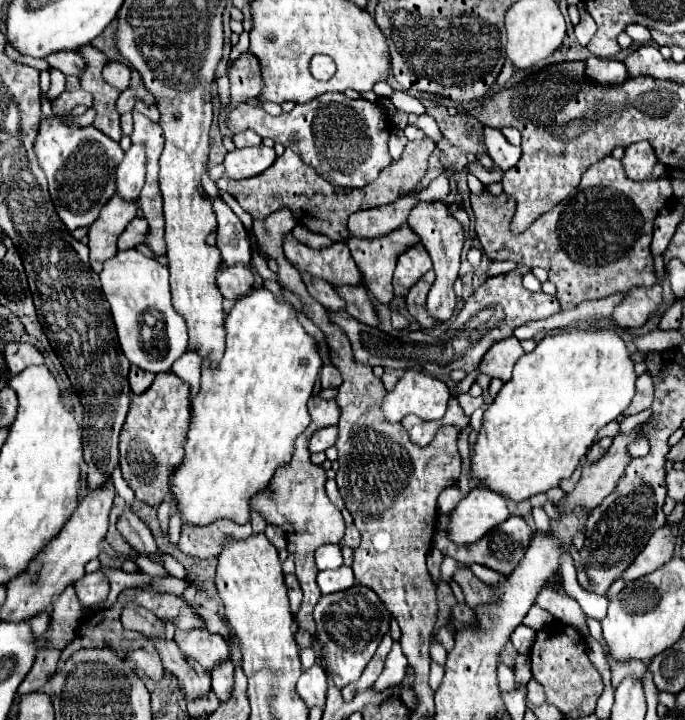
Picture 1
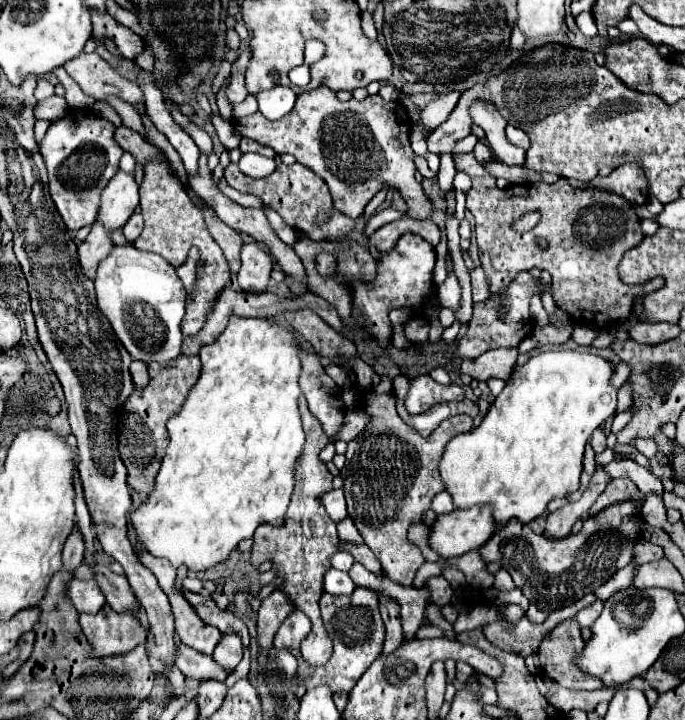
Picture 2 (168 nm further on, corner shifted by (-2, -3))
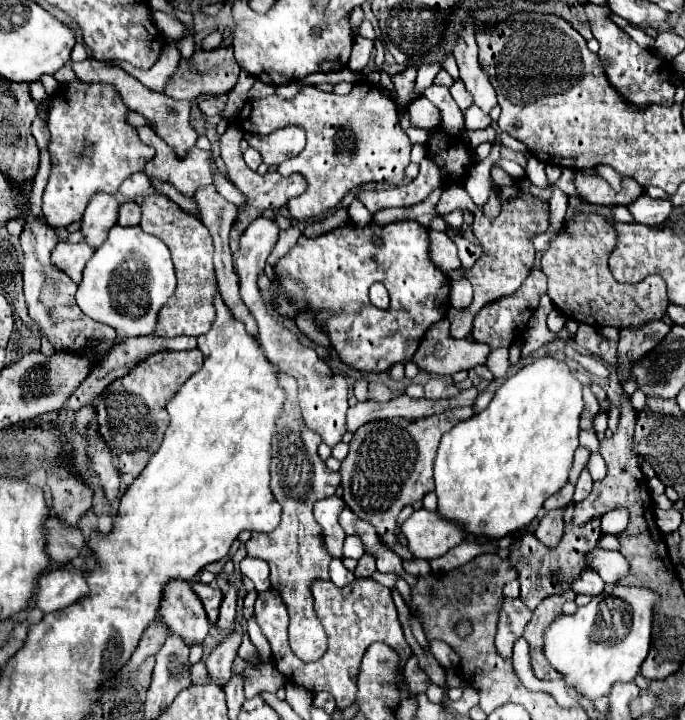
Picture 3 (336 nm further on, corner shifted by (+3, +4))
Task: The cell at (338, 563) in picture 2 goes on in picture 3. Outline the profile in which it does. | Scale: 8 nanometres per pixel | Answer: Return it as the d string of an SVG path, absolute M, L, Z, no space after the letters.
M358 534L346 536L346 540L344 540L344 556L360 560L362 554L364 554L364 544L362 544L360 536L358 536Z

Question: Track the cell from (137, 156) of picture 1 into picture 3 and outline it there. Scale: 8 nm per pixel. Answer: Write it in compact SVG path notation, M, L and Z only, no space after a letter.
M96 194L80 222L80 232L84 234L84 242L98 250L106 240L110 228L118 220L118 202L112 194Z

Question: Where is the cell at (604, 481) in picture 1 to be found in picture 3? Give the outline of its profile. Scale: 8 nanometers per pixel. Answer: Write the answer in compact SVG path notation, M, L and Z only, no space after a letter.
M554 510L554 512L548 512L538 528L536 528L536 538L546 546L546 548L556 548L562 534L564 534L564 522L562 522L562 512L564 510Z

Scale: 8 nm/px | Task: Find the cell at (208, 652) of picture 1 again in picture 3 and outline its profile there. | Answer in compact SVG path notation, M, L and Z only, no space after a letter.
M174 580L166 586L160 614L166 626L184 640L200 644L210 630L210 622L200 598L184 580Z

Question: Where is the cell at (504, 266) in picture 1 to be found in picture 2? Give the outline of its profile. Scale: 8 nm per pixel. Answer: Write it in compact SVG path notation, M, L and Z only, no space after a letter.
M475 267L471 271L471 285L473 285L473 301L485 301L489 297L489 283L481 267Z

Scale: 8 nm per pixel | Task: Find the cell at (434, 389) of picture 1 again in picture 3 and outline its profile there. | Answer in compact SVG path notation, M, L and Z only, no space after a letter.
M430 376L426 380L426 384L424 384L424 392L426 392L426 398L452 398L460 390L452 382L448 382L444 378Z

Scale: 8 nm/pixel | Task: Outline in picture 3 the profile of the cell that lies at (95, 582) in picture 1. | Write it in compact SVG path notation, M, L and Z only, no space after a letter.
M56 568L56 570L44 572L38 578L36 606L42 612L56 612L78 602L78 598L86 594L88 594L86 578L80 572Z

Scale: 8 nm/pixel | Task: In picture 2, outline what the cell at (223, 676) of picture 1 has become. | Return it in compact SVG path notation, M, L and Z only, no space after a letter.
M229 633L223 635L223 639L219 641L219 645L215 647L215 653L211 655L223 669L235 669L241 661L243 655L243 643L239 639L239 635Z

